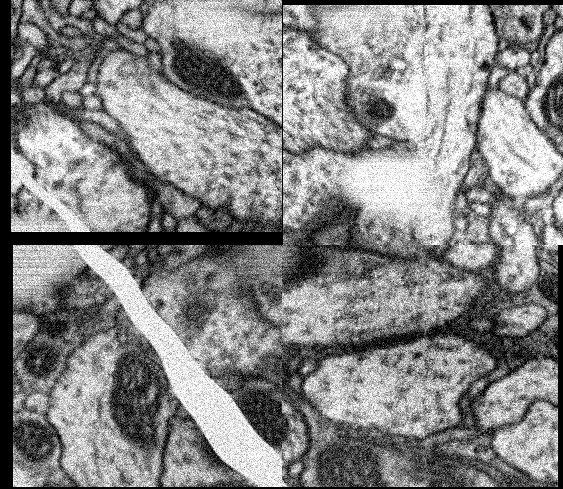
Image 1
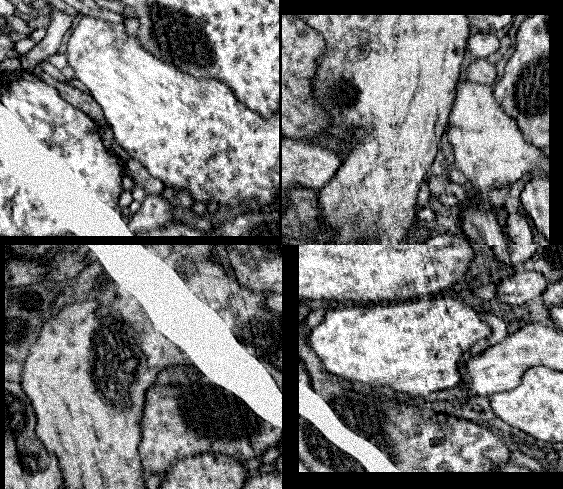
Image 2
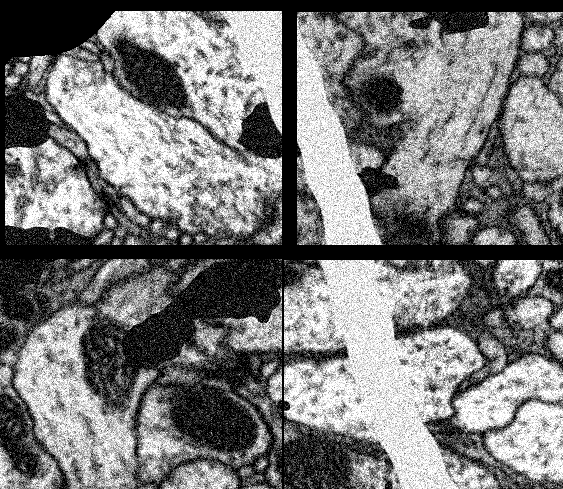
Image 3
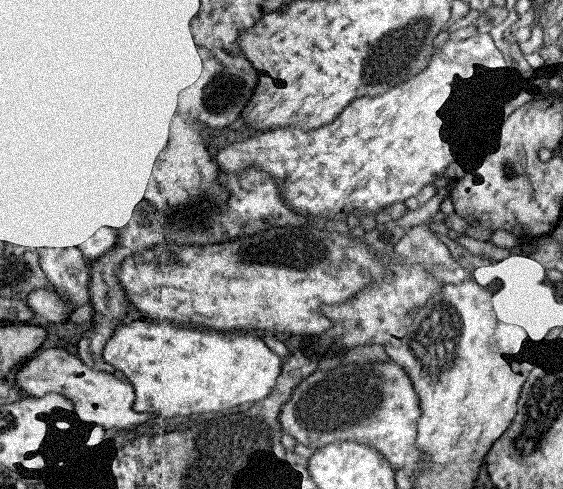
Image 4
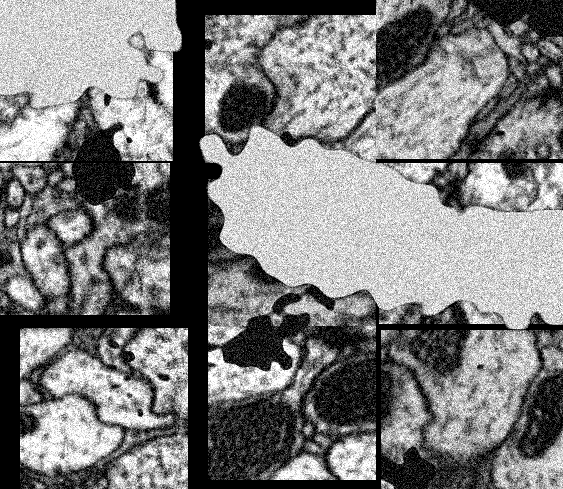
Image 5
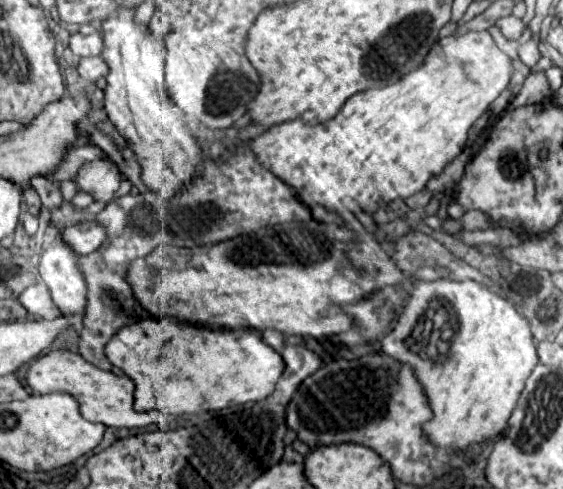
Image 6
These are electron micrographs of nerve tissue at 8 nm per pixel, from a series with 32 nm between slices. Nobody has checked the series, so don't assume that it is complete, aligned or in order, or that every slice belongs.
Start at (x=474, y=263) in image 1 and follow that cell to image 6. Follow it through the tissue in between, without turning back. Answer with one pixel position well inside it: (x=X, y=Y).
(x=83, y=238)

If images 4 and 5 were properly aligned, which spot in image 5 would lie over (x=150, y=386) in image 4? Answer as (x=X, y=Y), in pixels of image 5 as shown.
(x=169, y=388)

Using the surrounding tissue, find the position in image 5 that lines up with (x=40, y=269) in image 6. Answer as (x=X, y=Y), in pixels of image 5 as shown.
(x=21, y=258)

